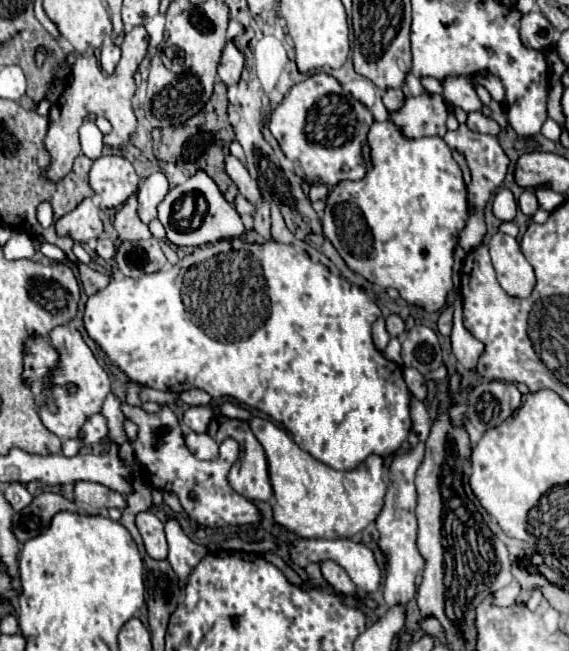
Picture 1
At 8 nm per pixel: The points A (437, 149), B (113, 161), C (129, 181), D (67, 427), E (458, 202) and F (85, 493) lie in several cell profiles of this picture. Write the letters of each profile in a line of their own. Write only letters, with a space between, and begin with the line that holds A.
A E
B C
D
F

